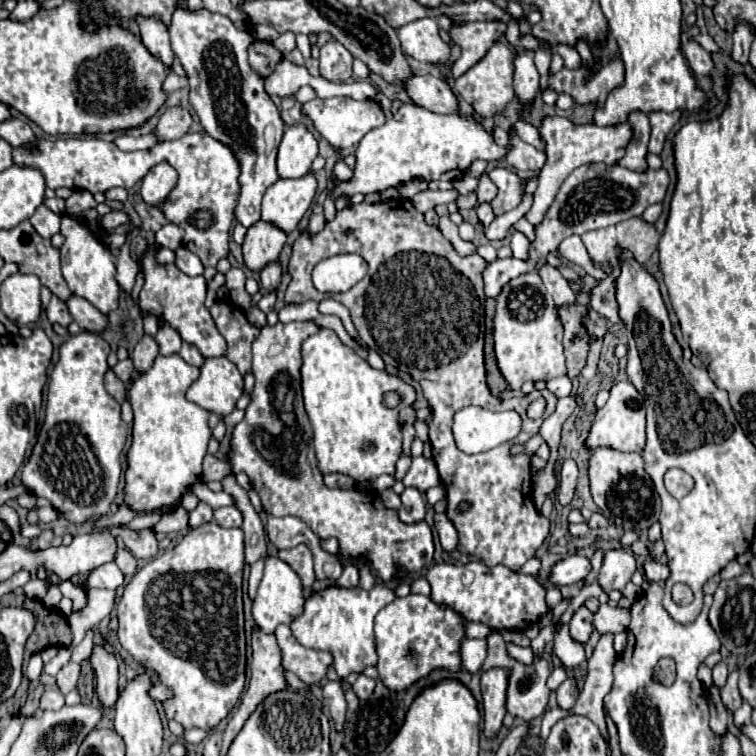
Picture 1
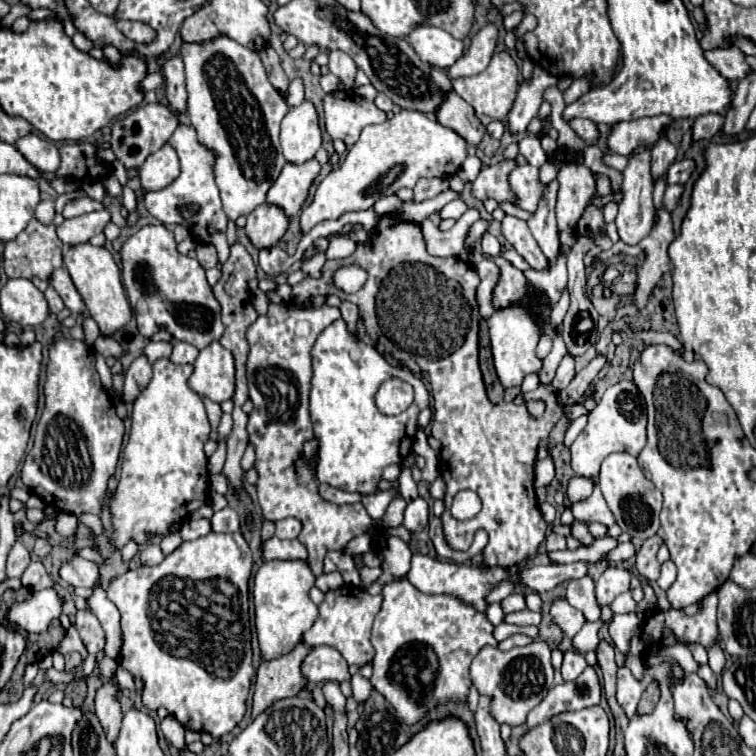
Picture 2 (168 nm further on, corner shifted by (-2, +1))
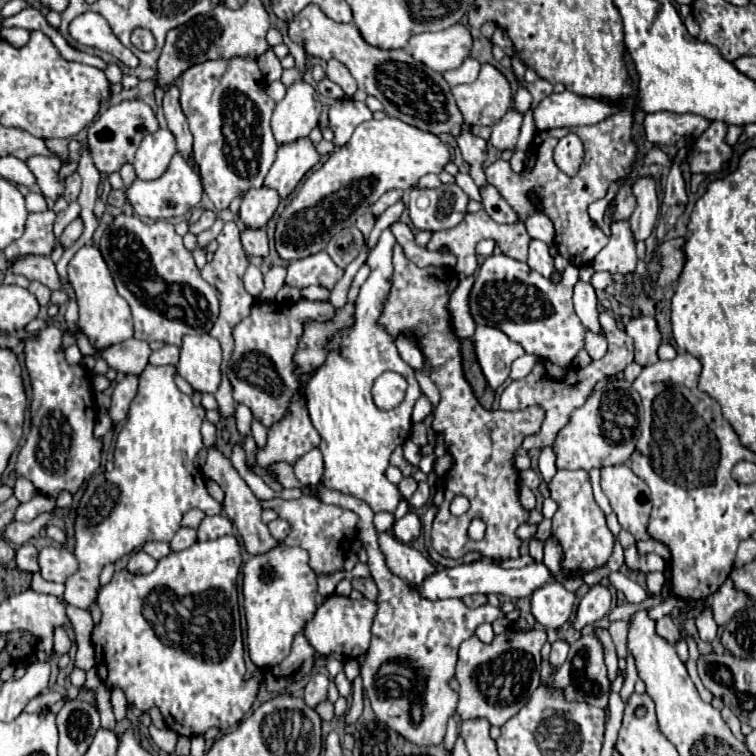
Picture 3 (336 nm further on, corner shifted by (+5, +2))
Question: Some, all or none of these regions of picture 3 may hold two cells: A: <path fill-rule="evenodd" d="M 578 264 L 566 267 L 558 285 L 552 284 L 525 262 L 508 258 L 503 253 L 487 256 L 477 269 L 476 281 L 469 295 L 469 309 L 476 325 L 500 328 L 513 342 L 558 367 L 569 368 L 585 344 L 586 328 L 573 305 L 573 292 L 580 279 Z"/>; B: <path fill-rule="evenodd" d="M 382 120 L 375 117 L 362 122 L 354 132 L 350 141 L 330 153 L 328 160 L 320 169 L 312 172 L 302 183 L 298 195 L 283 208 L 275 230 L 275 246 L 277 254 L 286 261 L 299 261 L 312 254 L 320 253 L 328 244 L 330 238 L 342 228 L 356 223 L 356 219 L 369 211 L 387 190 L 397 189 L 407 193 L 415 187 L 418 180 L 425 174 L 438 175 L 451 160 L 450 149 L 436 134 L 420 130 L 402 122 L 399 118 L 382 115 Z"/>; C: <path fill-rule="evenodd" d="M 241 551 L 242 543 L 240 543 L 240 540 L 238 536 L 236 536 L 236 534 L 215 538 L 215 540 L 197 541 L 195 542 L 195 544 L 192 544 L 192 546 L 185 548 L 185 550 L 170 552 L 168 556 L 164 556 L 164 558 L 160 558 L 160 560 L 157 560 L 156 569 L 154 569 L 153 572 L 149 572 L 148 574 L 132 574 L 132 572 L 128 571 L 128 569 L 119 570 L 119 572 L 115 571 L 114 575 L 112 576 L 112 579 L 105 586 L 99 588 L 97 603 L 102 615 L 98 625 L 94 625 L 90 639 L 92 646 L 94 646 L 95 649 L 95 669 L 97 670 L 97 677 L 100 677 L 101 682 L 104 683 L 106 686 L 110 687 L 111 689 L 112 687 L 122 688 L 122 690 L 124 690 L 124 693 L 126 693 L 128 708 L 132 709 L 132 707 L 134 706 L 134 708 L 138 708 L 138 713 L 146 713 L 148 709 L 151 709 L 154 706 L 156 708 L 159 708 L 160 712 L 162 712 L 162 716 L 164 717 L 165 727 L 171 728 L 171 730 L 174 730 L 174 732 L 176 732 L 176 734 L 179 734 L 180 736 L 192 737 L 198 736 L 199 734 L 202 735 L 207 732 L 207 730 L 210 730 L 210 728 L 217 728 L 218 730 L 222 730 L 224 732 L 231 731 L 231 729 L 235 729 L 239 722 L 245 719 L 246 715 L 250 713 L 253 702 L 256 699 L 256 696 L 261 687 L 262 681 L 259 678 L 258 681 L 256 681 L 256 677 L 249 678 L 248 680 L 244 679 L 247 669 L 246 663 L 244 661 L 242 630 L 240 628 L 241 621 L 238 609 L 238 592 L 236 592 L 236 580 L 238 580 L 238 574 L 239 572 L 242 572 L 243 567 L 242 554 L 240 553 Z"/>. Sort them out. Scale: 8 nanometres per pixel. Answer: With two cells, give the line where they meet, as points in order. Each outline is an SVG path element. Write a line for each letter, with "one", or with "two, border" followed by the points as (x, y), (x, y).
A: one
B: one
C: one

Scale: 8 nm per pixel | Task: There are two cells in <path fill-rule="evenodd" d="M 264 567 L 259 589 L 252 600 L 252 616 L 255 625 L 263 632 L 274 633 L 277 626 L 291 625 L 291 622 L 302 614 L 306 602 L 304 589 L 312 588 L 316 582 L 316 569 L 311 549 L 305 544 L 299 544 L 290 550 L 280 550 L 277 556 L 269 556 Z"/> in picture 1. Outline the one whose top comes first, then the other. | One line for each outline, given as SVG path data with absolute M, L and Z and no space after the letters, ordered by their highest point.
M299 544L290 550L280 550L278 556L297 572L304 589L312 588L316 582L316 569L311 549L305 544Z
M269 556L265 560L265 571L263 573L257 594L252 600L253 619L255 625L259 626L265 633L274 633L277 626L281 624L291 625L291 622L302 614L306 602L304 586L297 572L281 560L279 556Z

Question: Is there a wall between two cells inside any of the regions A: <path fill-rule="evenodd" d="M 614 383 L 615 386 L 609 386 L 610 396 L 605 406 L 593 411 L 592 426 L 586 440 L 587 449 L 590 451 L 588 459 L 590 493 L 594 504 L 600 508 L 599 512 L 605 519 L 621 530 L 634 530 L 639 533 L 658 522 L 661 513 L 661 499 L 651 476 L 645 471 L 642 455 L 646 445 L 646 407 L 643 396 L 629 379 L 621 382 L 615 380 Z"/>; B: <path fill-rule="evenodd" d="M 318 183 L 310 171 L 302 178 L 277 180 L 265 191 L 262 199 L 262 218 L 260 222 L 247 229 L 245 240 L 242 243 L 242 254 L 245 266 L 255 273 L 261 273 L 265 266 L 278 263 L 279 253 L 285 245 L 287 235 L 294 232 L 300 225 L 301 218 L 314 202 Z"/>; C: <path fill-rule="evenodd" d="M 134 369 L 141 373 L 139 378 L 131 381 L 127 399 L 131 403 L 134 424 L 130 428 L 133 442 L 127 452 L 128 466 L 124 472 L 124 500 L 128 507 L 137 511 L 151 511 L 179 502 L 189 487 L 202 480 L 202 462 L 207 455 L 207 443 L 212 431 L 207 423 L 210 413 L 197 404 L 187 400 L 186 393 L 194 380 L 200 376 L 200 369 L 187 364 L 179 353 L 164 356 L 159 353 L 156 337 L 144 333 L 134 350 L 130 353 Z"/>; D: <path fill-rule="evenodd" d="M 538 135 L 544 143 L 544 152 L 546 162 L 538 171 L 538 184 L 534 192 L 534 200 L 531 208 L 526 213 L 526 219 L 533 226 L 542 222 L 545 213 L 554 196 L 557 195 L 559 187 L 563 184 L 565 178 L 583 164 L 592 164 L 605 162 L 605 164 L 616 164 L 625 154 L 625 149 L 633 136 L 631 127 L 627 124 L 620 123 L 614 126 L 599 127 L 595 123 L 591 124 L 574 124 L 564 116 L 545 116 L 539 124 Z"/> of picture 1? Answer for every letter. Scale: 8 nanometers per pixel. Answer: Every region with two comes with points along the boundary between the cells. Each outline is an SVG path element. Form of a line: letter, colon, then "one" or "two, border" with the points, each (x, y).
A: two, border (590, 451), (595, 447), (608, 445), (621, 451), (637, 451), (641, 453)
B: two, border (261, 220), (271, 223), (288, 234)
C: two, border (159, 353), (154, 358), (150, 367), (141, 373)
D: one

